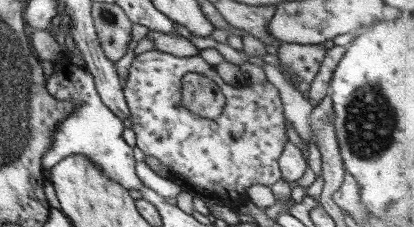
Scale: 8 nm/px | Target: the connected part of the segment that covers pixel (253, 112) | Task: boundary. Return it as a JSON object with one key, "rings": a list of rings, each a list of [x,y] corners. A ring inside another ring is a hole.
{"rings":[[[150,50],[143,52],[142,54],[136,55],[133,59],[130,68],[128,69],[128,80],[123,88],[123,93],[125,96],[125,101],[128,104],[130,115],[132,119],[132,128],[136,134],[136,146],[142,150],[148,157],[156,157],[158,161],[161,161],[162,167],[166,167],[166,174],[170,179],[178,179],[178,183],[182,183],[182,188],[191,192],[191,188],[194,187],[194,191],[210,191],[209,195],[213,201],[218,200],[223,205],[229,205],[233,209],[238,209],[240,204],[247,202],[247,189],[250,186],[260,183],[260,185],[271,186],[276,183],[281,178],[281,171],[279,168],[279,157],[284,149],[284,145],[288,140],[286,135],[286,118],[283,112],[283,104],[281,103],[281,98],[279,97],[279,92],[276,90],[274,85],[271,85],[268,80],[262,81],[262,83],[251,83],[245,82],[242,85],[235,87],[225,83],[216,69],[214,69],[210,64],[208,64],[200,55],[188,56],[188,57],[176,57],[175,55],[170,55],[169,53],[162,53],[158,50]],[[189,73],[198,73],[210,77],[212,81],[215,81],[221,91],[225,96],[225,106],[222,108],[222,113],[216,119],[206,119],[198,117],[198,114],[194,114],[193,111],[188,110],[183,102],[181,101],[182,96],[182,82],[181,79],[184,75]]]}

